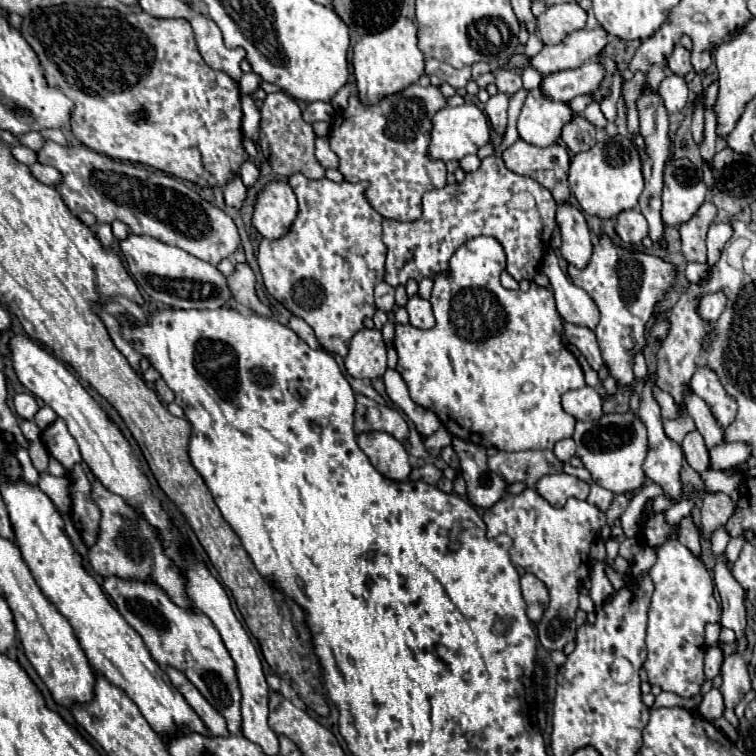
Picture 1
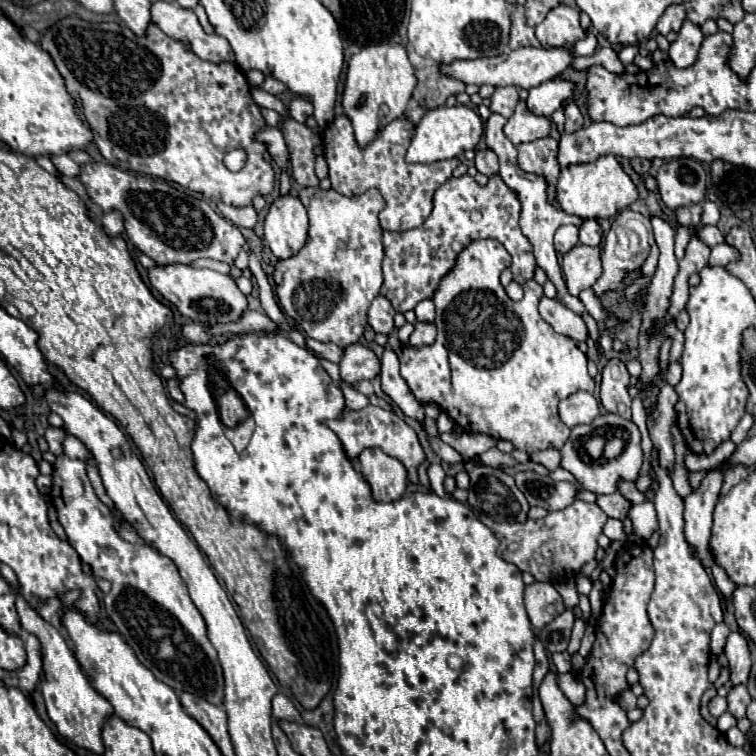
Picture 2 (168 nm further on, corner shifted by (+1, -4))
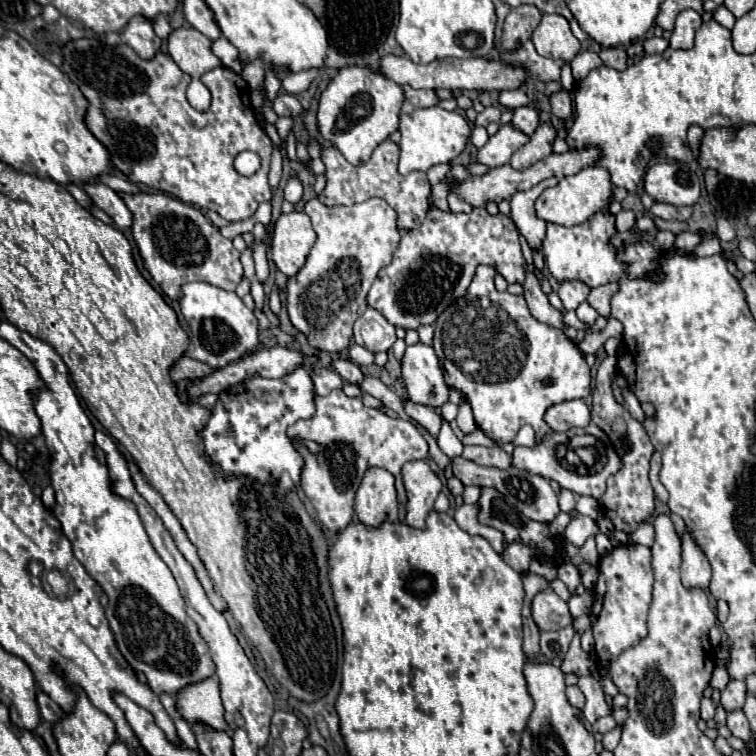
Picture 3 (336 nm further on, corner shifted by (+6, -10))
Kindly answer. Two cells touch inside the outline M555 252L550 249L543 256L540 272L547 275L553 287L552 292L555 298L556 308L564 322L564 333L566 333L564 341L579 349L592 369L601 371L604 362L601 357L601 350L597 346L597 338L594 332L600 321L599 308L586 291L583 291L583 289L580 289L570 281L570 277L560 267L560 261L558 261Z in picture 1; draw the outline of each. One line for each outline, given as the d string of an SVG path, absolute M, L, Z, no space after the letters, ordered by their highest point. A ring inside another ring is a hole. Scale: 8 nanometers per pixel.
M550 249L543 256L540 272L545 273L553 287L556 308L563 322L595 330L600 321L597 304L583 289L574 285L560 267L556 251Z
M564 322L564 341L574 345L584 355L589 366L595 371L601 371L604 362L601 357L601 350L597 346L597 338L594 330L587 327L577 327Z

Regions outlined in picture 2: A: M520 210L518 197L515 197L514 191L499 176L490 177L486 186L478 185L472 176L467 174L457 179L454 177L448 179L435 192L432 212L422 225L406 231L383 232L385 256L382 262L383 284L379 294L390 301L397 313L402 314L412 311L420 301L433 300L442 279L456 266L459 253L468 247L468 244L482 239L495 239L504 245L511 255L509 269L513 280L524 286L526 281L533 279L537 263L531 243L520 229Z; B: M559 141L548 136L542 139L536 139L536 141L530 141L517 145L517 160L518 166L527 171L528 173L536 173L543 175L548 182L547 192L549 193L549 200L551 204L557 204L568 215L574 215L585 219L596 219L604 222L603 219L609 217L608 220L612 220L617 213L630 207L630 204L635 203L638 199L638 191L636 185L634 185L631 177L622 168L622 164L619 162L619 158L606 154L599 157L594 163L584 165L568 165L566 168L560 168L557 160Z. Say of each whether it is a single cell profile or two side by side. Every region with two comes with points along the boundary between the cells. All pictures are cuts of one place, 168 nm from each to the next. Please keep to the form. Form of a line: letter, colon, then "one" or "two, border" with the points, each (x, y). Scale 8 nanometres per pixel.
A: one
B: two, border (561, 168), (554, 188), (557, 203)

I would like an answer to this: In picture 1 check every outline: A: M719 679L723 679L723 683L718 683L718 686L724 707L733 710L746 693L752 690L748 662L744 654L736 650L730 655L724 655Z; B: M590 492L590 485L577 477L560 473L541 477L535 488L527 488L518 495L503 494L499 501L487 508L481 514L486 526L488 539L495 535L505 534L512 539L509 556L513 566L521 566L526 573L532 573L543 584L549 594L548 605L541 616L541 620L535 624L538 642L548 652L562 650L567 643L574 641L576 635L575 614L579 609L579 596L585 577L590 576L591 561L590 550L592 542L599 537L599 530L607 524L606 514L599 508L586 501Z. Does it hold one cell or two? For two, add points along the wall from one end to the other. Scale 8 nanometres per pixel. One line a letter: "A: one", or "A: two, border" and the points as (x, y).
A: one
B: two, border (535, 488), (554, 506), (563, 506), (572, 497), (585, 501)

